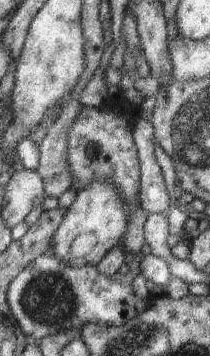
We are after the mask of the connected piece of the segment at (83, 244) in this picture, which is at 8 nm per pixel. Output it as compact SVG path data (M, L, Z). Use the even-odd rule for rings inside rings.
M92 182L76 195L52 239L52 253L71 268L96 266L103 256L121 243L127 231L129 214L117 186L111 182Z

